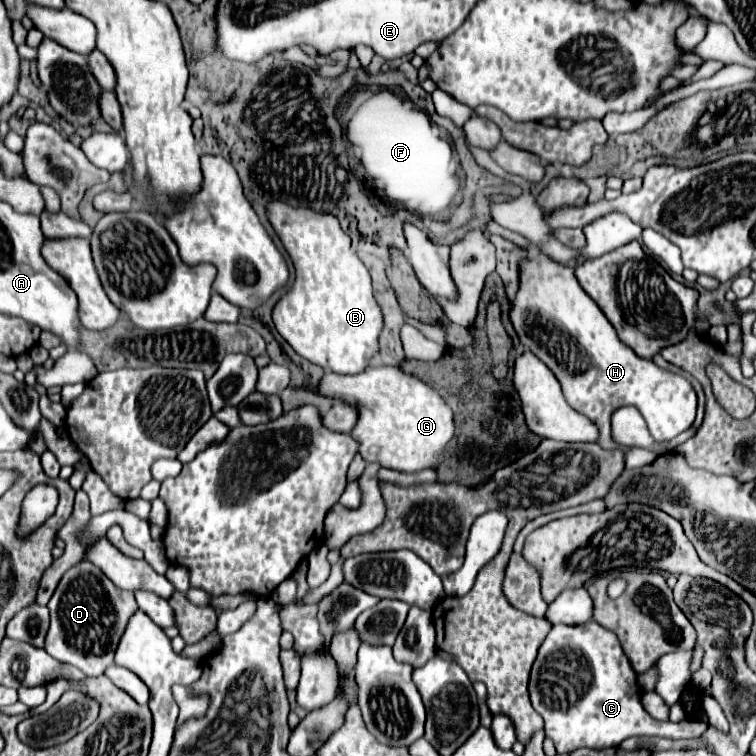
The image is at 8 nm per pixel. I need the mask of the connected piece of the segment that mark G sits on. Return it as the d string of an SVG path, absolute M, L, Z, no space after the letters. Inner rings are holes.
M366 367L362 373L356 375L336 375L332 371L326 371L324 377L318 383L318 395L346 401L348 405L354 405L358 411L358 421L350 435L354 441L360 441L358 451L362 451L362 457L366 463L380 463L382 467L412 473L420 469L434 469L436 459L444 453L446 443L454 437L454 421L452 411L448 411L448 405L444 399L426 383L422 383L414 375L406 375L398 367Z

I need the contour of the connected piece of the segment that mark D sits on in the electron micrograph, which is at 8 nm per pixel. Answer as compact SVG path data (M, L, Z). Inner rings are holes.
M82 559L72 565L60 579L50 603L50 629L44 649L60 663L78 667L88 677L98 677L114 663L118 639L128 625L128 617L138 609L134 593L118 589L112 581L90 561Z

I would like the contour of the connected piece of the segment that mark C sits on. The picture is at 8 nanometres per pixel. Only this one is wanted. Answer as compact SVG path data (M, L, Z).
M588 621L586 625L554 625L548 637L542 641L538 649L538 657L532 665L530 673L530 699L532 707L544 719L546 737L550 737L556 745L558 753L576 751L580 747L588 749L606 749L618 747L628 737L668 737L668 739L692 739L700 737L706 731L706 723L698 719L684 719L680 723L672 721L656 721L642 707L642 689L636 683L636 673L624 655L618 637L596 621Z

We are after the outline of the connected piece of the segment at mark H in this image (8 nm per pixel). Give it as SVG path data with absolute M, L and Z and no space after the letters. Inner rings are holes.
M544 253L522 259L520 287L512 301L510 321L520 343L536 353L562 385L564 399L572 409L586 415L600 431L598 443L614 449L610 439L610 417L620 407L636 407L656 441L668 441L686 431L696 417L696 393L682 375L660 369L640 359L616 335L600 307L580 287L574 269L548 259Z

